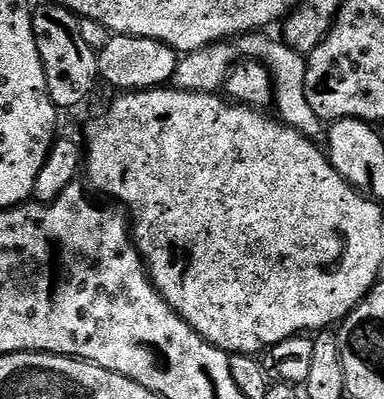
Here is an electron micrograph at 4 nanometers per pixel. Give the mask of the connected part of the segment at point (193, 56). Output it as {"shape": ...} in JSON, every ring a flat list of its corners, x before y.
{"shape":[[246,34,238,36,232,42,220,44,208,44,194,52,184,53,178,59,177,69,171,81,172,87,182,88,185,92,212,92,220,93,225,86,225,80,229,77,229,71,238,61,255,60,262,64,269,72,273,80,273,104,277,108,276,115,284,123,297,132,310,138,322,135,323,122,311,110,311,102,307,102,307,60,294,48,289,48,280,39,272,40,269,34]]}

